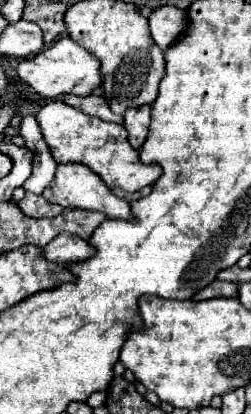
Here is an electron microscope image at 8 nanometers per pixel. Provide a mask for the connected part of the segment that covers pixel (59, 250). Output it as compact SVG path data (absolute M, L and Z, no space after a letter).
M62 232L58 234L46 248L44 248L44 256L48 256L48 260L54 260L56 264L76 264L76 262L84 262L88 258L92 258L96 254L96 248L82 240L80 236Z

